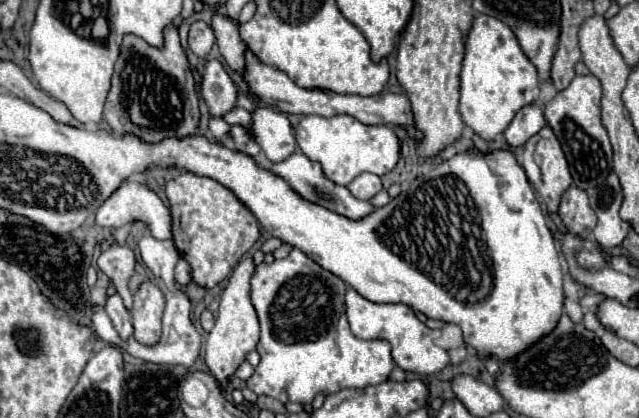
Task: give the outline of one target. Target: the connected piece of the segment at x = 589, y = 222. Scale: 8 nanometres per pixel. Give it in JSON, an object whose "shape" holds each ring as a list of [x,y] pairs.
{"shape":[[[569,187],[561,197],[559,215],[569,233],[579,239],[591,239],[593,227],[597,225],[595,211],[589,207],[589,197],[579,187]]]}

